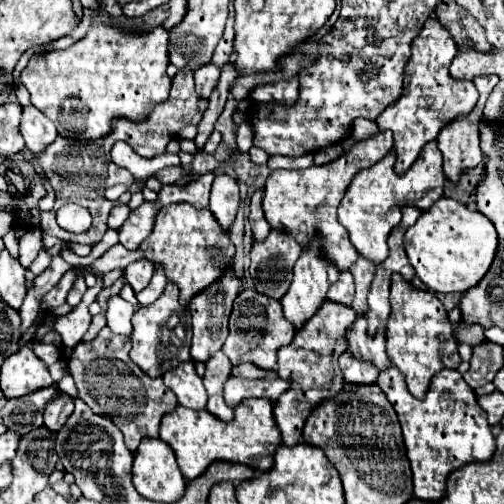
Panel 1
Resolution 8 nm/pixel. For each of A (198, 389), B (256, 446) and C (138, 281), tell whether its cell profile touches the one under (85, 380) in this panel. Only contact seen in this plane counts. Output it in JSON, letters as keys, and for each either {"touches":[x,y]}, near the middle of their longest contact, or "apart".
{"A":{"touches":[170,390]},"B":{"touches":[164,416]},"C":"apart"}

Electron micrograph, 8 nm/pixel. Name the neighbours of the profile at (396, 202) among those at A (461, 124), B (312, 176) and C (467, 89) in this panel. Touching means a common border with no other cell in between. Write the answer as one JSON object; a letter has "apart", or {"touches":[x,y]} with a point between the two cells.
{"A":{"touches":[442,158]},"B":{"touches":[343,197]},"C":{"touches":[412,162]}}

